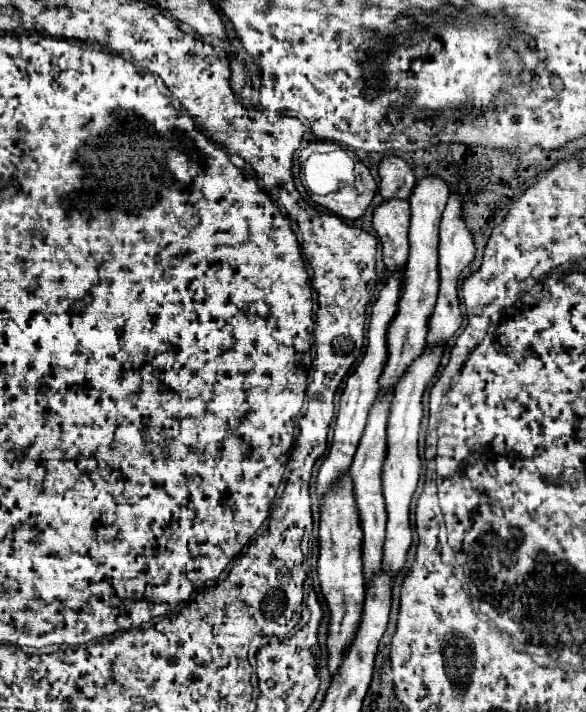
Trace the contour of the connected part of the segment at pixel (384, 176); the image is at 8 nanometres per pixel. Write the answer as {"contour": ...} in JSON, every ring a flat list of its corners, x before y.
{"contour":[[385,157,379,165,379,193,385,201,407,199,415,187,415,175,411,167,399,157]]}

